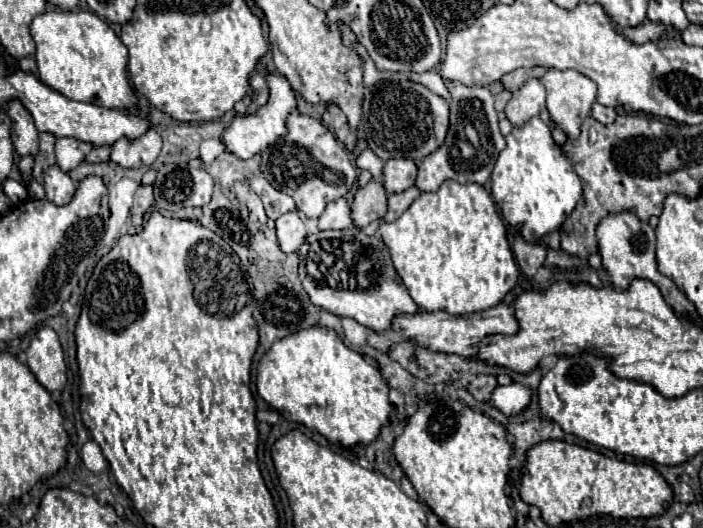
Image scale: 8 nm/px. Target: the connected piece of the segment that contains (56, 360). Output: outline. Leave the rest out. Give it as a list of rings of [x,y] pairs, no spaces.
[[[44,326],[34,334],[26,358],[30,370],[48,392],[62,392],[66,386],[66,362],[58,334],[52,328]]]

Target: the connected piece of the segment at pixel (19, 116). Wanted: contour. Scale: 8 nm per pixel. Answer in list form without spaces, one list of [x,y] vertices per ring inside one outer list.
[[[12,100],[8,104],[8,116],[12,120],[12,142],[20,156],[36,156],[38,154],[38,132],[34,126],[34,118],[30,112],[18,102]]]

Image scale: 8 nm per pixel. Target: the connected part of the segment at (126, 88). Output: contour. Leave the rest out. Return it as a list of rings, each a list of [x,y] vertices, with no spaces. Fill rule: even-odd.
[[[46,10],[34,16],[30,34],[36,42],[36,66],[42,84],[70,100],[90,102],[104,108],[130,108],[136,94],[128,84],[128,52],[114,30],[92,12]]]

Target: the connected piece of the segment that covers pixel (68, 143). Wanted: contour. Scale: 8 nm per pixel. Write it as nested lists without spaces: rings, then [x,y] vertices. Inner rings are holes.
[[[58,138],[56,140],[56,160],[62,172],[74,170],[92,150],[90,144],[74,140],[74,138]]]

